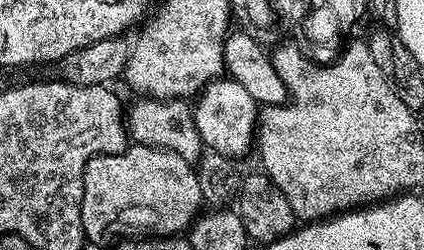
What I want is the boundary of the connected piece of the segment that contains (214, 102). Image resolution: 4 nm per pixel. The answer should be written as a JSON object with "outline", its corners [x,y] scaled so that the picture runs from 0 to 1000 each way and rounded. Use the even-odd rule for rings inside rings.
{"outline":[[[524,300],[509,324],[493,328],[460,392],[455,420],[460,508],[474,544],[476,584],[542,636],[561,636],[594,600],[606,540],[611,416],[592,388],[573,336],[552,324],[538,300]]]}

